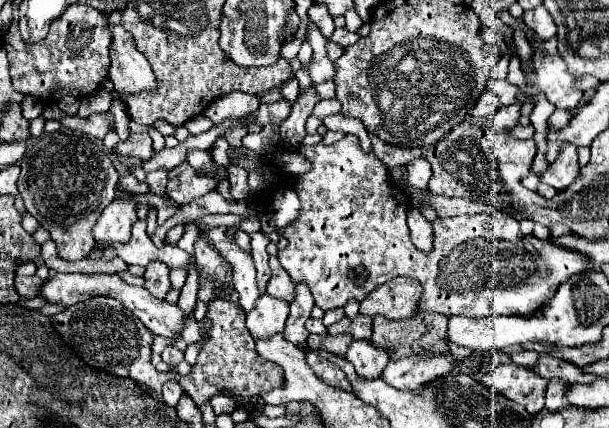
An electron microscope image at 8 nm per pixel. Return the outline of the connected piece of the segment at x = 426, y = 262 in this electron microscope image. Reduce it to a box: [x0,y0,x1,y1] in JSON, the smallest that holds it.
[280,134,592,318]

